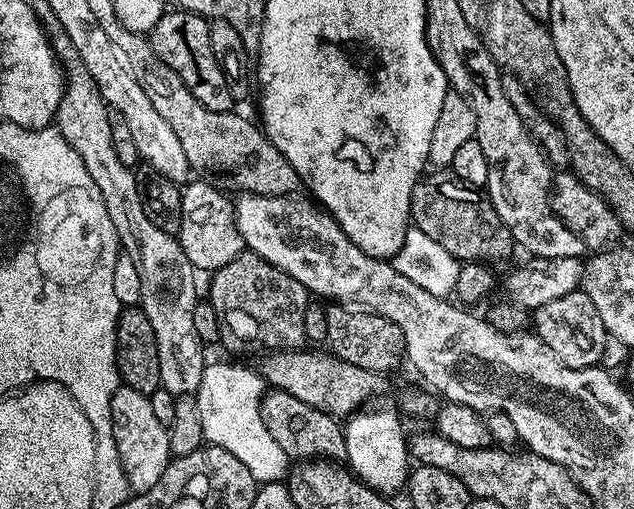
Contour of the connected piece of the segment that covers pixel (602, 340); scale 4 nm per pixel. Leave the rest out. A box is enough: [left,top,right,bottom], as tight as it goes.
[531,289,610,367]

